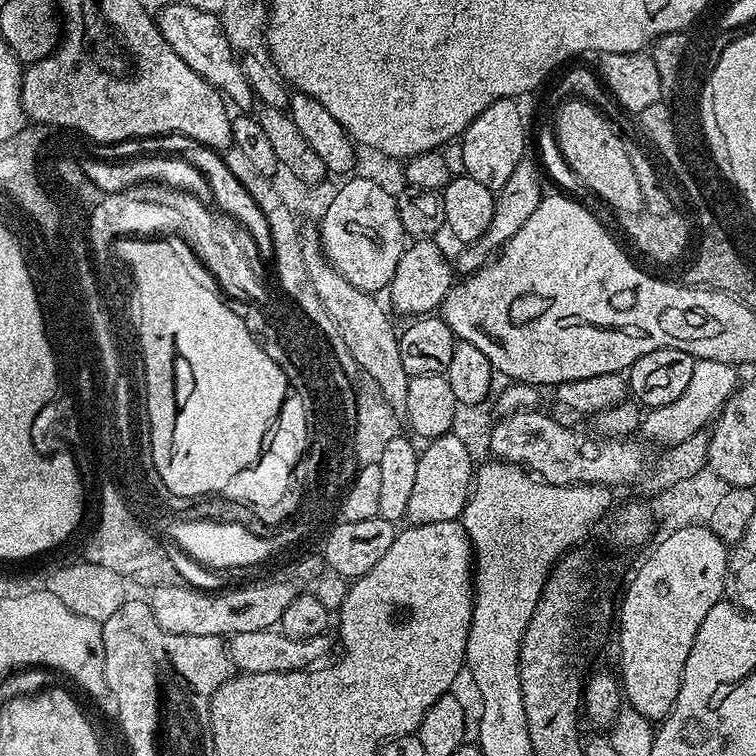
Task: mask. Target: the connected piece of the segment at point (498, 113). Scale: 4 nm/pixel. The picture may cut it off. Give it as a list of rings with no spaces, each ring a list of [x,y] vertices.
[[[515,99],[495,100],[493,104],[486,106],[486,110],[482,110],[482,114],[478,114],[478,118],[474,118],[474,122],[470,122],[470,126],[464,131],[464,135],[459,141],[459,144],[461,143],[460,160],[464,163],[463,171],[481,186],[493,190],[506,186],[510,174],[514,174],[514,166],[518,166],[518,162],[525,159],[524,147],[527,146],[528,140],[524,137],[524,116],[516,104],[519,103]]]

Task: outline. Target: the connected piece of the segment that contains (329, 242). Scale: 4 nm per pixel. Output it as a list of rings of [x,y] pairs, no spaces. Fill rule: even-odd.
[[[357,175],[350,179],[333,194],[320,220],[320,246],[325,260],[350,286],[376,294],[379,288],[380,291],[387,289],[392,283],[394,270],[406,247],[406,233],[398,218],[396,197],[386,194],[374,181]]]

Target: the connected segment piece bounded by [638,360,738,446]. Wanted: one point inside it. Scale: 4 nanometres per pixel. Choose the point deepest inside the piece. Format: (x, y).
(712, 383)

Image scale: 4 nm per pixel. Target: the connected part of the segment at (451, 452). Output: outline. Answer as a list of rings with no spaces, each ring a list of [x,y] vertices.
[[[452,433],[436,436],[422,448],[413,493],[407,503],[405,519],[409,525],[457,520],[463,515],[474,479],[474,463],[464,444]]]

